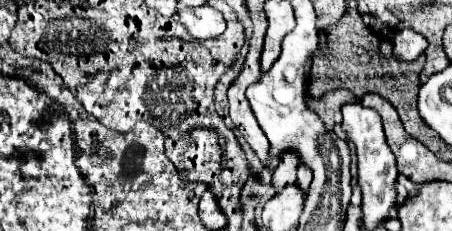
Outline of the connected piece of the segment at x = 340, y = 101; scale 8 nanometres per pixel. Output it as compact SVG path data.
M332 90L332 92L324 94L320 100L308 96L308 106L324 120L326 128L332 130L336 122L342 122L342 114L340 114L342 106L356 102L356 100L358 98L350 90Z

